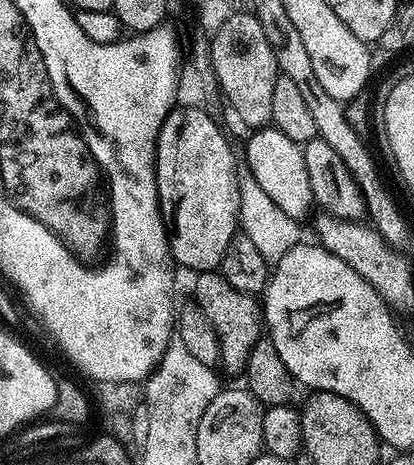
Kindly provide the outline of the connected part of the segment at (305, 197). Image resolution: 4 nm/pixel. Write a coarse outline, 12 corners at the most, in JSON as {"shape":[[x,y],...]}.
{"shape":[[250,131],[244,167],[285,214],[314,207],[302,145]]}

